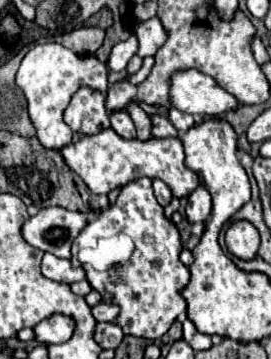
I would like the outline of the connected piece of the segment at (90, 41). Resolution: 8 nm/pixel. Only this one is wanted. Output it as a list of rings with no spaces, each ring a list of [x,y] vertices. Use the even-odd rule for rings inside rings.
[[[81,27],[75,29],[67,35],[67,47],[77,53],[77,55],[85,55],[85,53],[95,53],[105,39],[105,31],[99,27]]]

